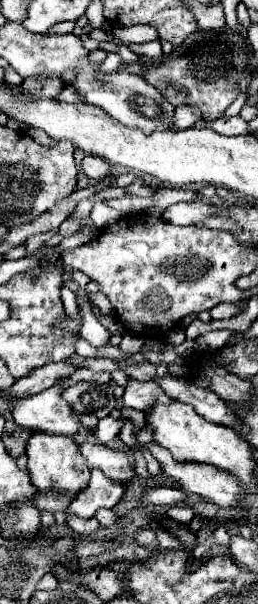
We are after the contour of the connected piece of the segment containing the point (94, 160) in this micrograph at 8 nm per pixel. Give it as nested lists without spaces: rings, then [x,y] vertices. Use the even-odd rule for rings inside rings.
[[[88,155],[88,157],[82,159],[82,171],[84,171],[90,179],[94,179],[94,181],[100,181],[100,179],[104,179],[106,175],[110,175],[110,169],[112,169],[110,163],[104,161],[102,157]]]

